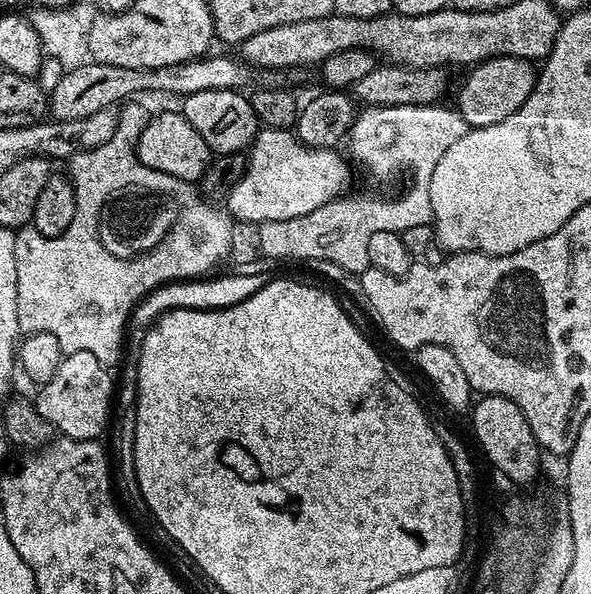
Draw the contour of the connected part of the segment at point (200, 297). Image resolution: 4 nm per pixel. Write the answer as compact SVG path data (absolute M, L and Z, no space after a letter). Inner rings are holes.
M228 272L228 274L219 275L218 278L213 277L214 276L202 276L180 282L169 282L166 286L155 288L133 309L133 314L129 318L127 327L128 345L130 347L140 347L141 341L145 339L145 334L149 328L153 326L154 322L156 322L162 314L166 314L168 310L222 310L231 304L239 304L239 300L247 300L247 296L255 296L255 292L259 292L259 288L263 288L267 281L266 275L264 274L243 276L237 275L234 272Z

